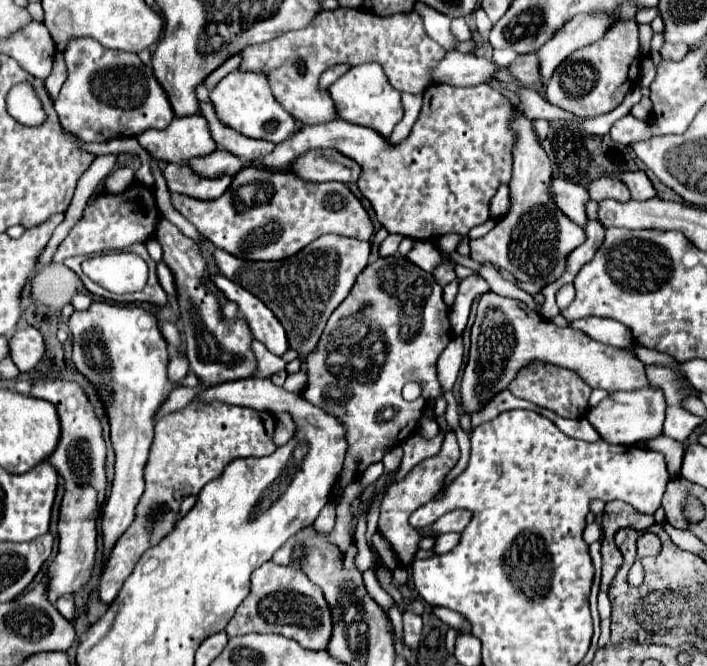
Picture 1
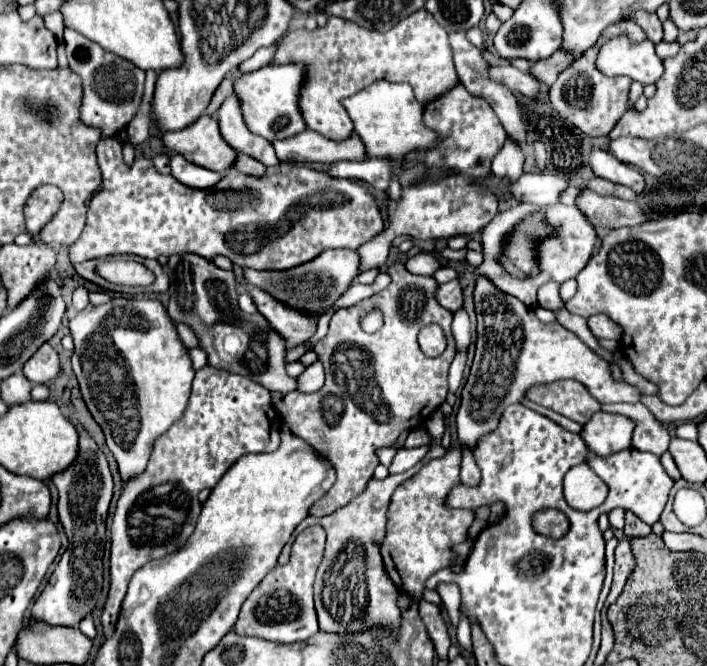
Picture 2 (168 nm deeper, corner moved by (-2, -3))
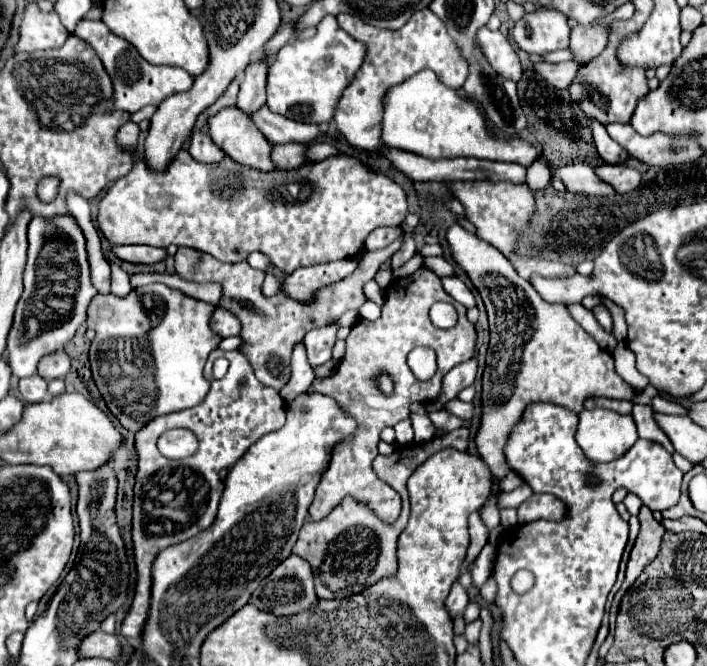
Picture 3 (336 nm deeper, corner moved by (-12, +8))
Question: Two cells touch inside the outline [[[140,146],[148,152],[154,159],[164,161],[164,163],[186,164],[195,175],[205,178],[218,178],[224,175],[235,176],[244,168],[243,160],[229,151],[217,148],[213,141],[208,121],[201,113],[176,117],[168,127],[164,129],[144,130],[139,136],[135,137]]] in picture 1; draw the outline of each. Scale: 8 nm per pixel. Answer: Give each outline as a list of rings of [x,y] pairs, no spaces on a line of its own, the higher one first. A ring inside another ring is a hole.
[[[201,113],[185,117],[176,117],[168,127],[160,130],[144,130],[143,133],[140,133],[139,136],[135,138],[149,155],[167,164],[186,164],[189,159],[208,155],[217,149],[216,142],[213,141],[210,133],[208,121],[206,121],[206,118],[204,118]]]
[[[215,149],[212,153],[189,159],[186,166],[195,175],[205,178],[218,178],[224,175],[235,176],[244,168],[243,160],[224,149]]]

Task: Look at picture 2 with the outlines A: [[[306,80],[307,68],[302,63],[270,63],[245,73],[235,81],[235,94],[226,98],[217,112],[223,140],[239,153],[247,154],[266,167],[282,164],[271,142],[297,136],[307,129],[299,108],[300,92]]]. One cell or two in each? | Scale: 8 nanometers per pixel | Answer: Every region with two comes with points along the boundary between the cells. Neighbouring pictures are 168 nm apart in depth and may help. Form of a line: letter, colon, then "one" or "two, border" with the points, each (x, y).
A: two, border (235, 94), (237, 95), (242, 118), (246, 126), (270, 143)

